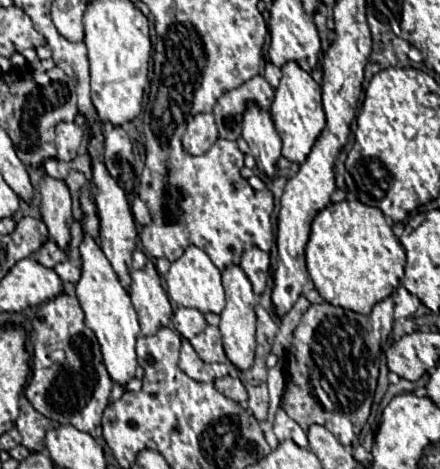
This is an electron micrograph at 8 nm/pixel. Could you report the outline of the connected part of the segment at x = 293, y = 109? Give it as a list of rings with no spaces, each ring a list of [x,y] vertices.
[[[289,61],[281,67],[283,77],[279,87],[275,89],[275,99],[271,105],[271,117],[275,129],[283,141],[283,157],[291,163],[301,163],[309,155],[313,143],[325,127],[325,111],[321,105],[321,87],[313,81],[313,77],[303,71],[297,63]]]

